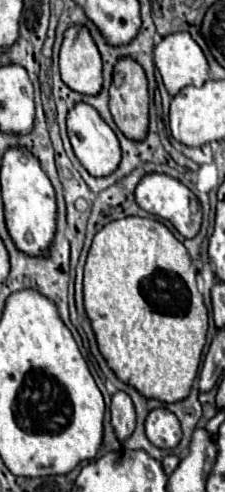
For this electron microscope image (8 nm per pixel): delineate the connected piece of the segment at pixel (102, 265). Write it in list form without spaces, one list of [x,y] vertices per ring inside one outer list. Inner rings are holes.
[[[117,219],[93,237],[83,277],[85,313],[91,321],[99,351],[111,371],[147,399],[163,403],[183,401],[197,377],[201,351],[207,341],[207,309],[197,291],[195,277],[197,269],[183,243],[179,243],[173,233],[155,219]]]

